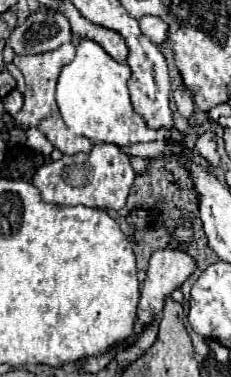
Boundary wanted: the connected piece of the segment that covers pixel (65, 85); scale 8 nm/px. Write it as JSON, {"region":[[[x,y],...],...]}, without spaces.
{"region":[[[81,40],[75,58],[63,66],[57,82],[57,104],[65,124],[79,136],[93,140],[93,144],[131,146],[135,142],[151,142],[163,138],[183,140],[183,134],[173,130],[149,130],[139,114],[133,112],[129,102],[127,80],[131,70],[127,64],[113,60],[97,42]]]}

